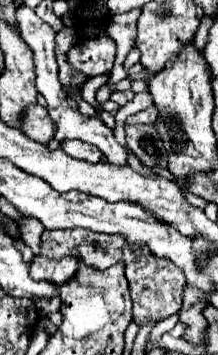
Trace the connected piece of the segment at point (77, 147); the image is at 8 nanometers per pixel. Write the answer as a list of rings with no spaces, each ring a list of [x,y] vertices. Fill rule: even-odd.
[[[63,140],[61,150],[67,152],[69,156],[73,156],[73,158],[79,158],[79,160],[85,160],[85,162],[99,162],[101,156],[103,156],[97,146],[81,142],[81,140]]]

